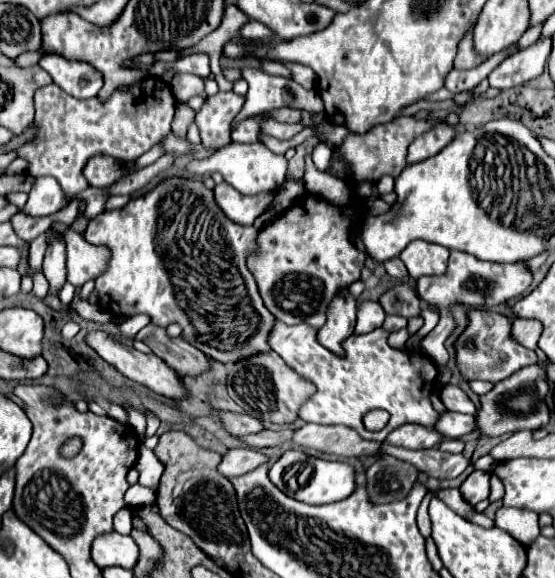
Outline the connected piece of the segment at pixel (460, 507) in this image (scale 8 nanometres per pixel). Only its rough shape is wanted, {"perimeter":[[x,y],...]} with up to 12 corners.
{"perimeter":[[440,489],[438,497],[460,517],[492,527],[494,521],[478,513],[458,493],[458,489]]}

